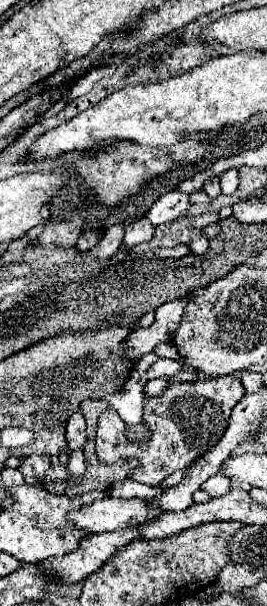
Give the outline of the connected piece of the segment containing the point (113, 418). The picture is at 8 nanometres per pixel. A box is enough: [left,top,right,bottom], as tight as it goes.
[98,375,246,485]

